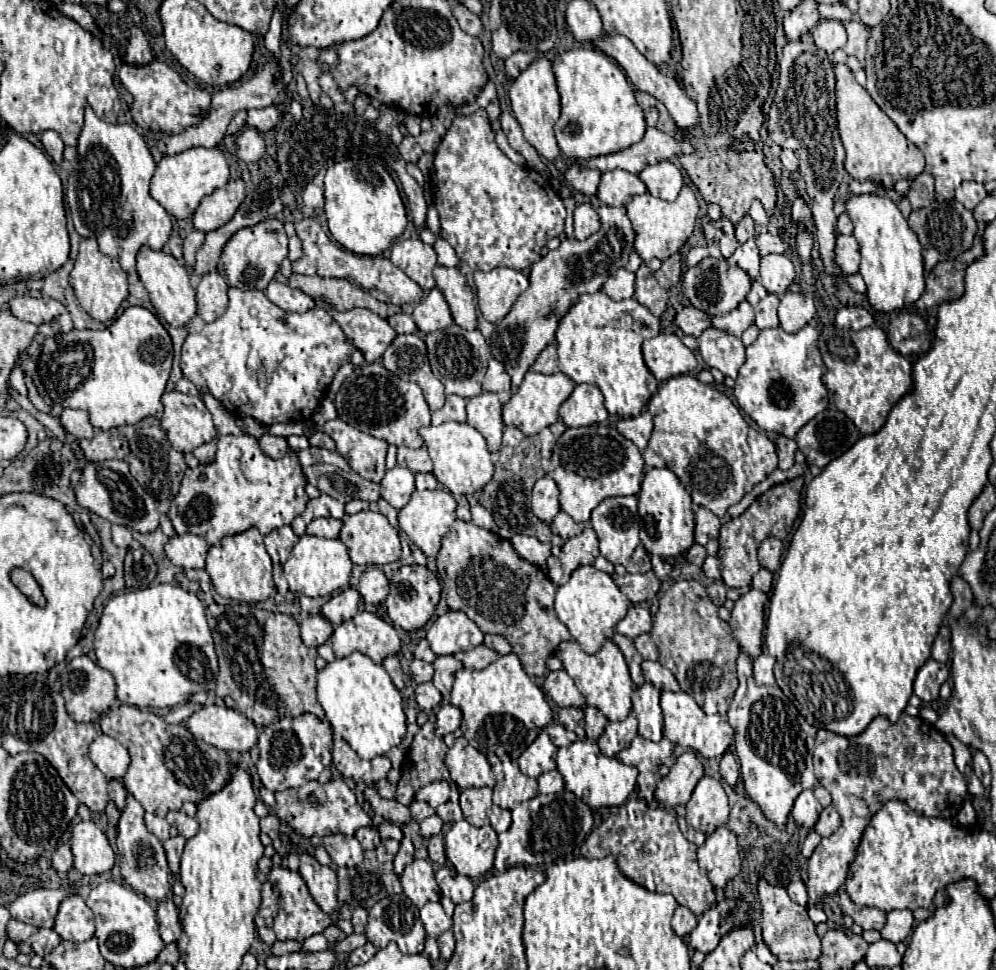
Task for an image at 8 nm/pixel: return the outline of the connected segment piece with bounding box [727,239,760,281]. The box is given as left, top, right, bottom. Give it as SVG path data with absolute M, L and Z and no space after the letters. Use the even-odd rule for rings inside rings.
M754 239L738 245L738 249L734 251L732 257L728 257L728 263L732 265L738 265L740 269L744 269L752 281L758 279L758 263L760 263L760 253L758 253L758 247L754 243Z

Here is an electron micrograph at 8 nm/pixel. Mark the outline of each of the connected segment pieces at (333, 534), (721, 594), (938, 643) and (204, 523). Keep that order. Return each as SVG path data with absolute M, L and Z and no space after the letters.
M328 517L328 519L314 519L306 527L306 533L316 537L326 537L326 539L336 539L340 535L340 529L342 529L342 521Z
M714 581L712 585L708 585L708 595L720 607L726 601L726 587L720 587L718 583L722 583L722 581Z
M944 623L932 645L932 659L944 663L944 661L948 661L948 657L950 657L950 627Z
M220 435L216 459L210 465L186 471L168 517L178 535L194 533L204 537L208 545L220 545L224 537L250 527L258 527L262 535L268 535L282 525L290 525L304 511L308 503L304 487L306 479L294 451L288 451L282 459L270 459L252 435Z

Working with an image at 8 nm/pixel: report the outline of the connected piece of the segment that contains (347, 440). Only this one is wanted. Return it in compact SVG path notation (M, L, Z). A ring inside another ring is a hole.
M342 419L328 421L324 425L324 433L328 433L336 441L336 451L350 463L350 467L368 481L380 483L386 473L386 447L388 443L376 437L370 437Z

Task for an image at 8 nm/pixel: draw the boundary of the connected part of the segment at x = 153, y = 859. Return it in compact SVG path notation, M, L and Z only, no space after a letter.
M128 795L126 801L126 809L122 811L120 823L118 823L118 837L116 837L116 847L118 853L122 855L122 877L124 881L138 893L142 893L146 899L156 899L156 901L164 901L170 895L170 869L166 863L166 855L162 849L162 843L158 841L156 835L152 835L146 825L144 825L144 809L142 805Z

